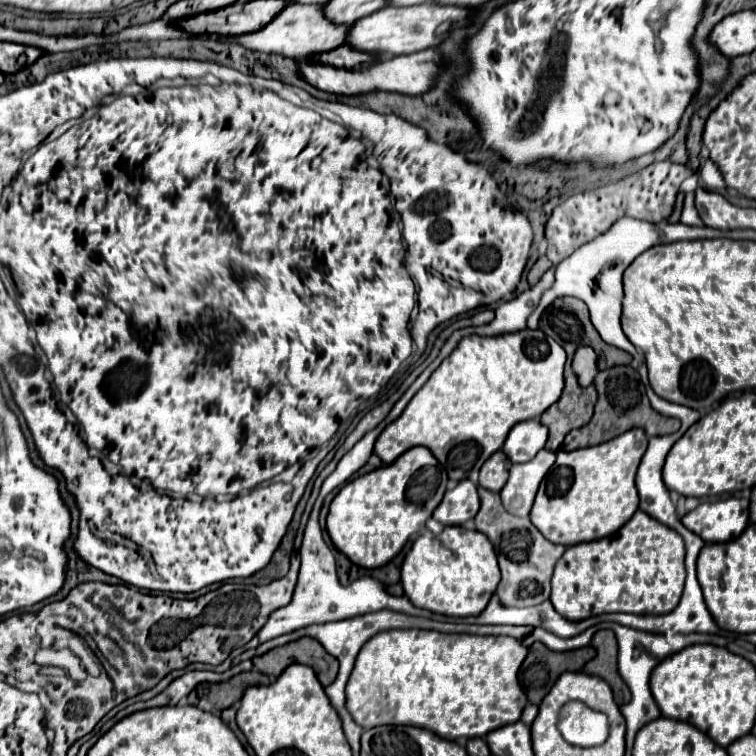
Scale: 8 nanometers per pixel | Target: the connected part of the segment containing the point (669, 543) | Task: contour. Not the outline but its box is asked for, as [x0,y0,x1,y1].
[550,510,684,620]

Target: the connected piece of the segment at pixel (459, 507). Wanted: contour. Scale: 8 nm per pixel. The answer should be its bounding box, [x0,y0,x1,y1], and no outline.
[434,478,480,526]

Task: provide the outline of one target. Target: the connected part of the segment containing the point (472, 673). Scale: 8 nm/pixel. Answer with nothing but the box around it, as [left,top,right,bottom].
[346,630,528,738]

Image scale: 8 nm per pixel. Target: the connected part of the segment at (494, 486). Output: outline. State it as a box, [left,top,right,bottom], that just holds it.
[480,450,512,492]

